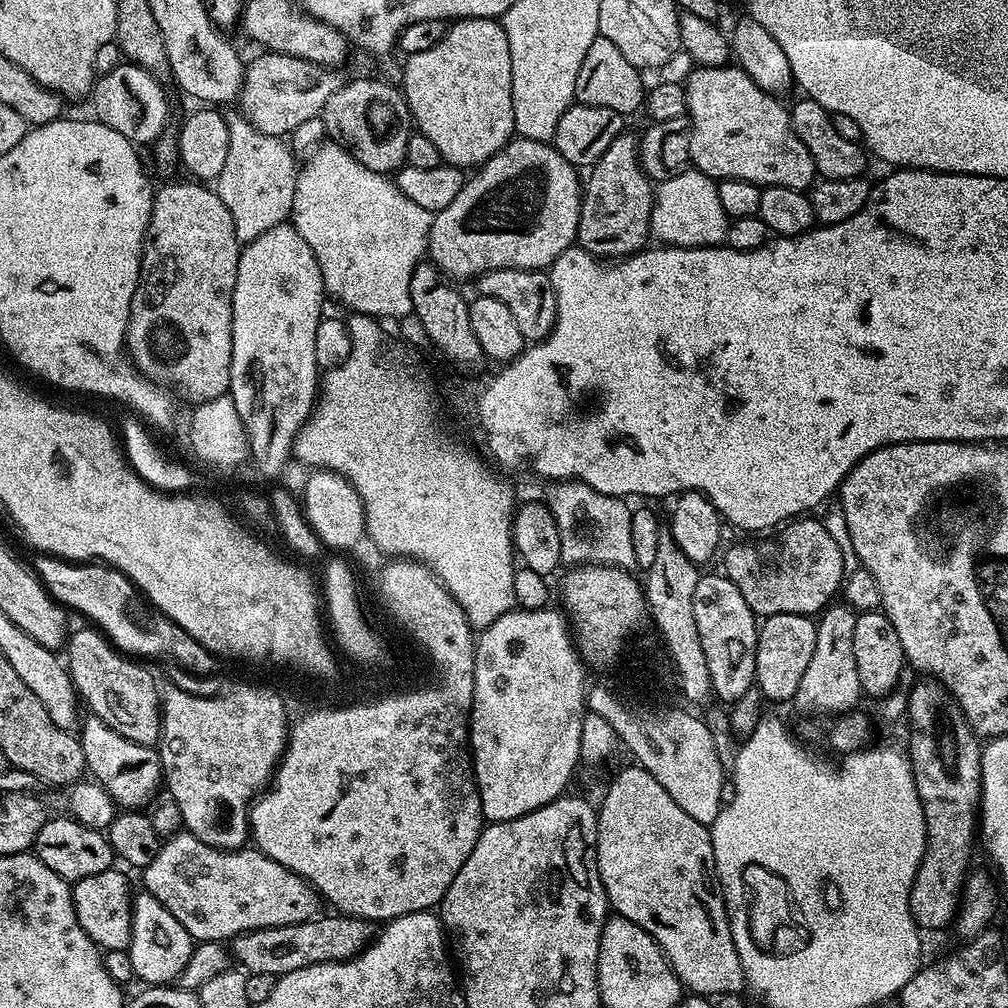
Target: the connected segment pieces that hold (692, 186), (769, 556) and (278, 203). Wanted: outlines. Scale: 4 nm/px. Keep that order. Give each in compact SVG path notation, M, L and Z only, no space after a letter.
M689 170L659 181L652 207L651 235L661 245L674 248L714 248L728 239L729 217L718 199L717 181L704 172Z
M812 518L793 519L775 533L773 540L760 538L757 544L736 544L725 554L723 575L738 586L746 606L757 617L774 614L815 617L837 599L846 580L842 552L823 519L808 519Z
M225 109L223 115L229 132L228 152L222 172L214 180L214 190L234 219L237 238L245 244L265 233L266 230L272 229L274 225L283 223L291 215L298 162L296 164L295 153L287 141L278 136L262 134L237 109Z

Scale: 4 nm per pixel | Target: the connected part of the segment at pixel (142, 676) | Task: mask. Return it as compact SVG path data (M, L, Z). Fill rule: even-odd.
M95 627L80 628L71 633L66 641L66 667L72 675L72 684L77 697L93 716L102 718L110 730L149 746L160 739L161 689L156 689L156 680L143 668L143 663L117 651L115 645Z

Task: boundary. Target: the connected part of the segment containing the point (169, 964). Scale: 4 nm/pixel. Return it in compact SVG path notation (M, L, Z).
M141 891L132 902L132 937L126 951L130 954L130 962L134 962L134 977L137 981L145 980L148 986L168 986L179 981L182 970L186 970L186 962L190 962L190 954L194 947L192 935L154 898L149 892Z

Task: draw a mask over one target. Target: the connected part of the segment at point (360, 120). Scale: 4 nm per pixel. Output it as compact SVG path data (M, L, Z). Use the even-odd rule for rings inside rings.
M349 79L337 92L330 94L322 119L327 135L347 148L362 166L381 174L392 174L405 167L410 117L408 103L397 85L395 88L384 80Z

